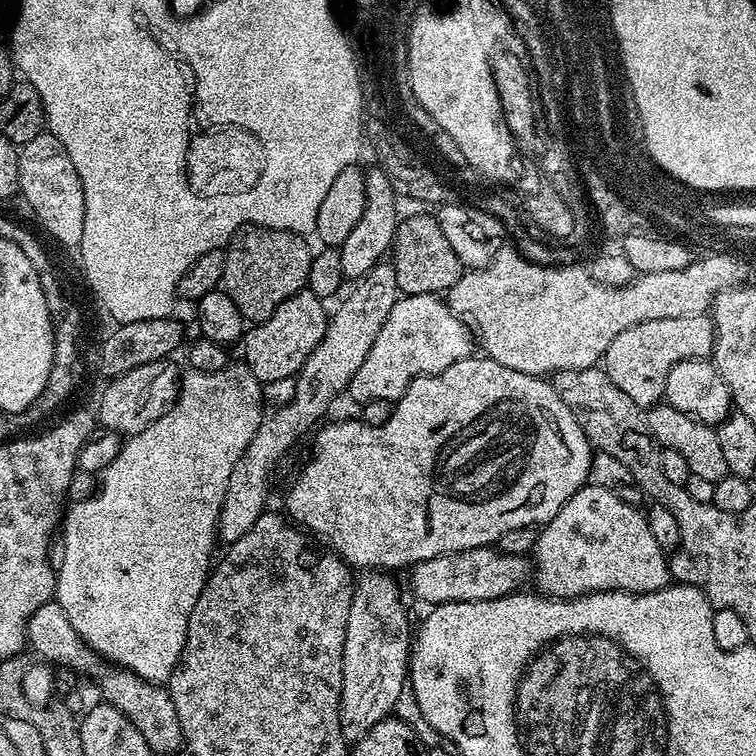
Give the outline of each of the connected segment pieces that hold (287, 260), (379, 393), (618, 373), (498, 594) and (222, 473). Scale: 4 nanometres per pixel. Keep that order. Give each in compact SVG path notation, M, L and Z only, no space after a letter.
M249 224L240 229L224 252L224 278L222 290L238 306L245 321L259 322L270 318L286 298L305 291L310 274L313 249L308 249L305 237Z
M401 295L394 302L378 331L370 352L366 354L357 372L346 389L346 396L363 406L372 399L388 399L393 402L420 376L433 376L446 366L464 360L474 352L474 333L461 317L452 313L451 308L439 295Z
M711 315L654 318L622 330L622 334L618 334L604 352L602 367L610 382L614 382L622 394L627 394L638 407L647 410L664 400L666 374L670 374L670 370L683 360L711 357L715 341L716 329L712 327Z
M499 547L471 548L461 552L447 552L434 558L426 558L413 564L412 592L427 606L450 602L474 602L475 600L497 600L503 596L519 593L524 583L529 583L534 564L528 556L506 554Z
M229 362L222 370L213 372L185 371L180 377L180 395L176 397L172 407L158 422L146 426L137 436L129 436L123 441L118 455L110 466L106 466L98 476L98 487L90 498L77 500L63 513L62 536L64 532L64 553L60 556L60 568L55 569L56 590L55 603L62 606L66 618L70 618L70 626L92 648L97 656L103 658L109 665L132 672L138 678L150 681L151 684L163 685L172 676L176 663L180 660L182 650L188 637L190 614L194 610L194 602L202 594L209 575L214 567L212 551L218 548L218 529L220 526L220 511L222 498L226 498L226 482L230 482L230 470L234 470L234 462L246 450L259 424L266 415L266 403L261 388L261 382L254 378L247 364Z

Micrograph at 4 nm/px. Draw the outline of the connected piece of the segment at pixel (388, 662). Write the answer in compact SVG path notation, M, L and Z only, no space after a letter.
M370 570L357 579L352 592L350 610L347 612L346 641L343 643L342 698L339 724L345 741L355 742L364 737L378 722L391 715L410 674L412 629L400 600L395 580L382 570Z

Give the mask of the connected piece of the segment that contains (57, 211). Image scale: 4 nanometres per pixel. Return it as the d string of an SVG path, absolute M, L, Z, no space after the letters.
M45 130L19 149L19 186L21 197L30 204L43 226L62 244L79 247L85 221L85 195L77 168L65 147Z

